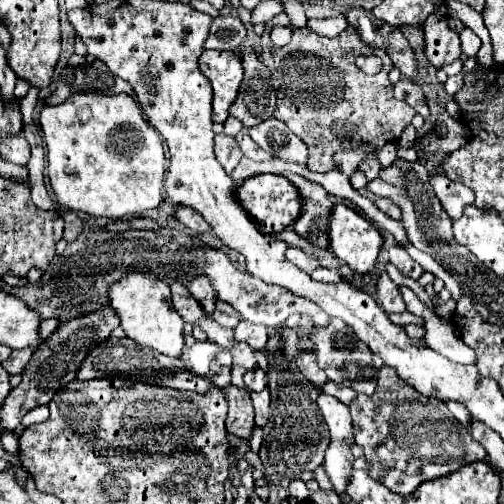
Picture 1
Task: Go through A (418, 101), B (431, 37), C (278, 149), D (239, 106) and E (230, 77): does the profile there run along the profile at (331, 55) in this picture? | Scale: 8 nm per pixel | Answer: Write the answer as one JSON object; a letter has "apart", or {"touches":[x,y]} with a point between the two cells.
{"A":{"touches":[402,100]},"B":"apart","C":{"touches":[296,135]},"D":{"touches":[271,81]},"E":"apart"}

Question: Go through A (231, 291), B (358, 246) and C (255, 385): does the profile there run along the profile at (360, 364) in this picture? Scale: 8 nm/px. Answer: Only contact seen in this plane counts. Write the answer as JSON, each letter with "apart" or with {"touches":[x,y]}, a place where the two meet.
{"A":{"touches":[325,325]},"B":"apart","C":"apart"}

